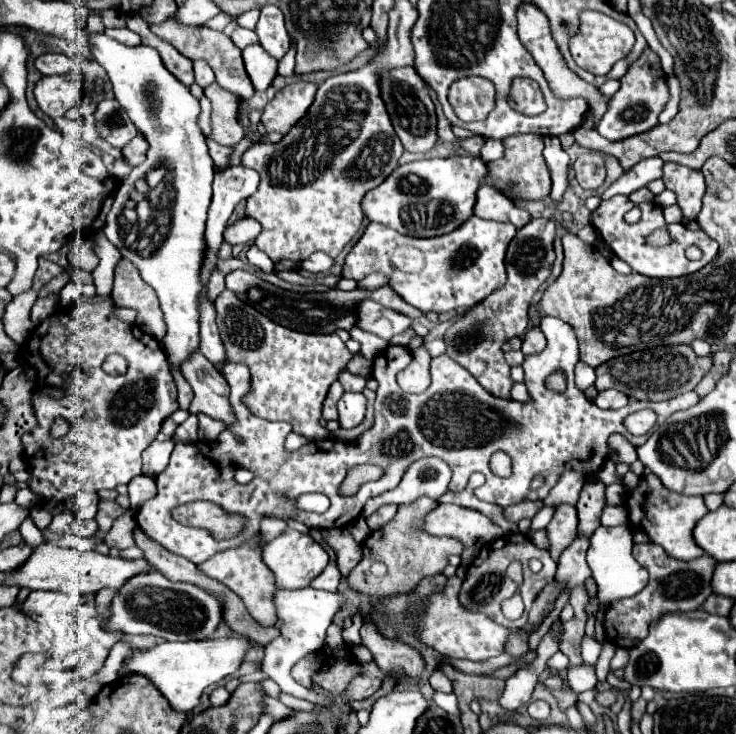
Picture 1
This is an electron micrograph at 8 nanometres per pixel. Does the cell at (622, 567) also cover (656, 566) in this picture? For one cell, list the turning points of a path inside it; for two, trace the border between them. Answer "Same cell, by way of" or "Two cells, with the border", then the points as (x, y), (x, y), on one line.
Two cells, with the border (608, 641), (604, 625), (607, 608), (614, 601), (630, 598), (638, 594), (645, 588), (648, 582), (646, 568), (641, 566), (632, 555), (634, 544)

